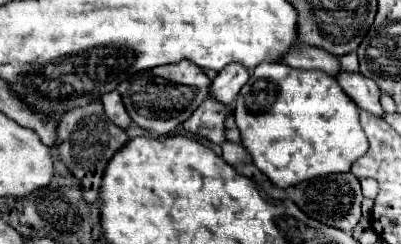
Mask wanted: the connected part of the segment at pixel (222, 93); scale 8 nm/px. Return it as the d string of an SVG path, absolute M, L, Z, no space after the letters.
M228 66L214 78L212 90L210 90L212 98L224 106L232 104L240 92L240 88L244 86L244 82L248 82L248 76L250 76L250 72L242 70L242 66Z

